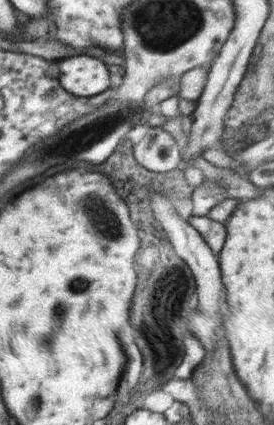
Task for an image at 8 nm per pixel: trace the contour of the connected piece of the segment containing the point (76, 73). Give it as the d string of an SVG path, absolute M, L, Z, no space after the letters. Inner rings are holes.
M80 53L59 61L58 79L67 92L79 97L91 97L109 89L106 63Z

